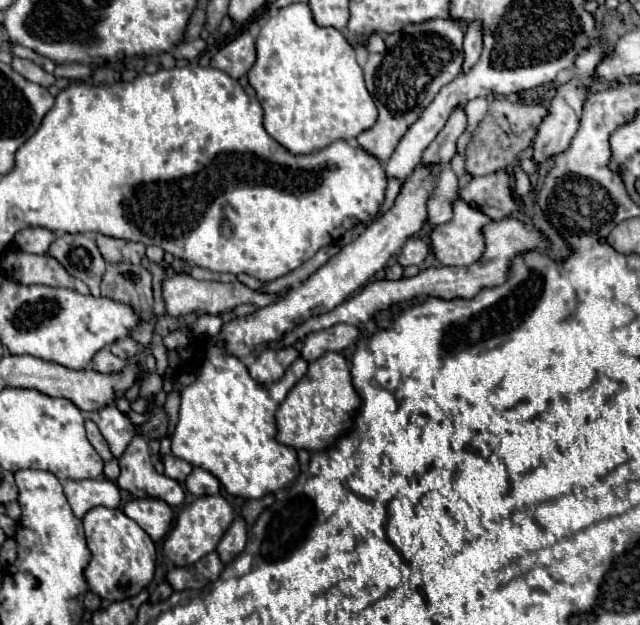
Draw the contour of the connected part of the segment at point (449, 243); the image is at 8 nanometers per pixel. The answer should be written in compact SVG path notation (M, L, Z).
M457 201L451 223L435 227L431 233L435 257L443 265L453 267L477 263L485 253L483 227L489 223L491 219L485 213L479 213L479 209L469 207L465 201Z

